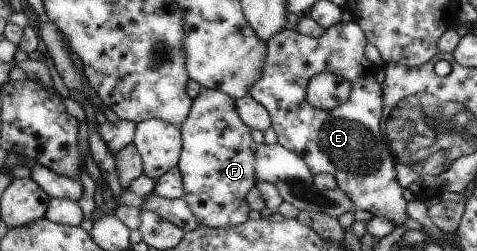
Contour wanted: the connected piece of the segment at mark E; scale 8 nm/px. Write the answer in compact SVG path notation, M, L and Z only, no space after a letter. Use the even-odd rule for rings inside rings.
M353 21L336 23L316 38L300 34L293 29L281 30L266 41L267 59L263 75L257 83L254 83L249 95L269 112L271 127L278 137L278 143L299 154L313 175L334 175L338 188L349 196L357 210L363 209L380 218L391 220L397 227L403 225L409 217L405 211L407 201L401 197L403 188L398 182L399 160L389 146L385 135L381 135L381 124L385 122L381 119L381 107L385 96L381 93L382 85L375 81L369 59L365 57L367 42L365 29ZM321 72L331 72L350 81L352 94L347 102L332 110L315 109L307 102L307 84L313 75Z

